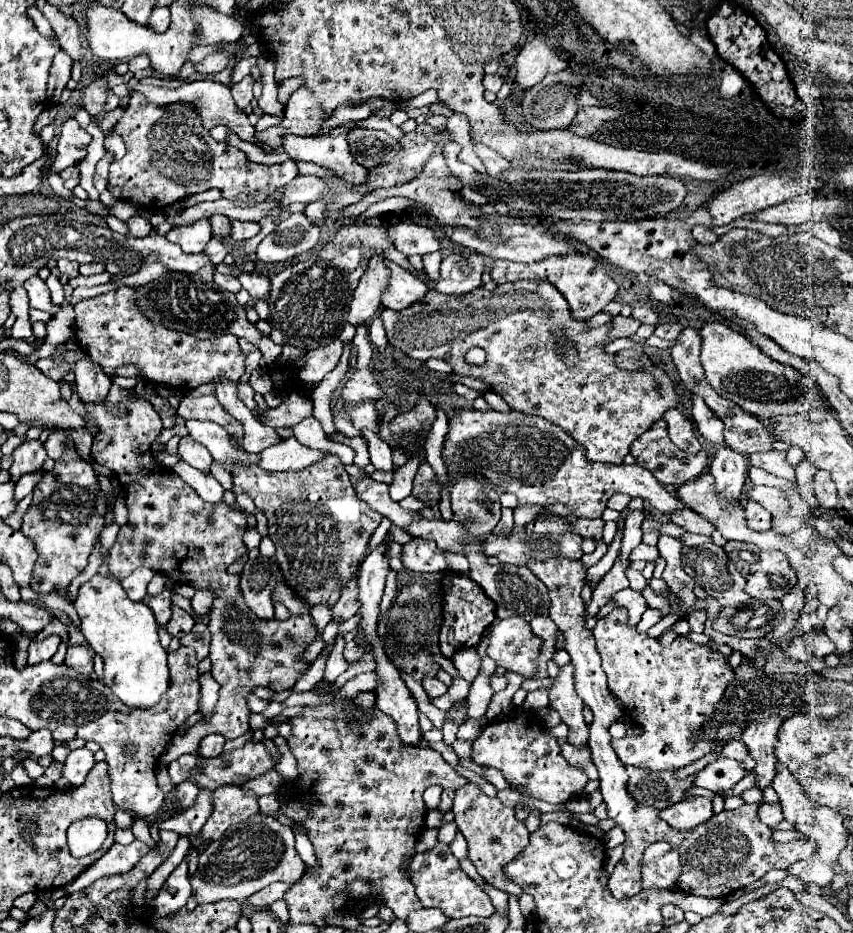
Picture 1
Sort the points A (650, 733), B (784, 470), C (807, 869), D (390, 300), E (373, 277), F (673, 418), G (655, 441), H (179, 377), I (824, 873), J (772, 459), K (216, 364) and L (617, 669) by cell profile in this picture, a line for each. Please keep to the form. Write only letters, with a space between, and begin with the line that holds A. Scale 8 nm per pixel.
A L
B J
C I
D
E
F
G
H K

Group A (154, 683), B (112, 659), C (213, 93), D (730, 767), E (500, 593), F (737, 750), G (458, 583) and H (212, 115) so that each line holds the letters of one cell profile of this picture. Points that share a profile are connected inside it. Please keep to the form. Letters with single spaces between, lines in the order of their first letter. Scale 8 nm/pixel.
A B
C H
D
E
F
G

